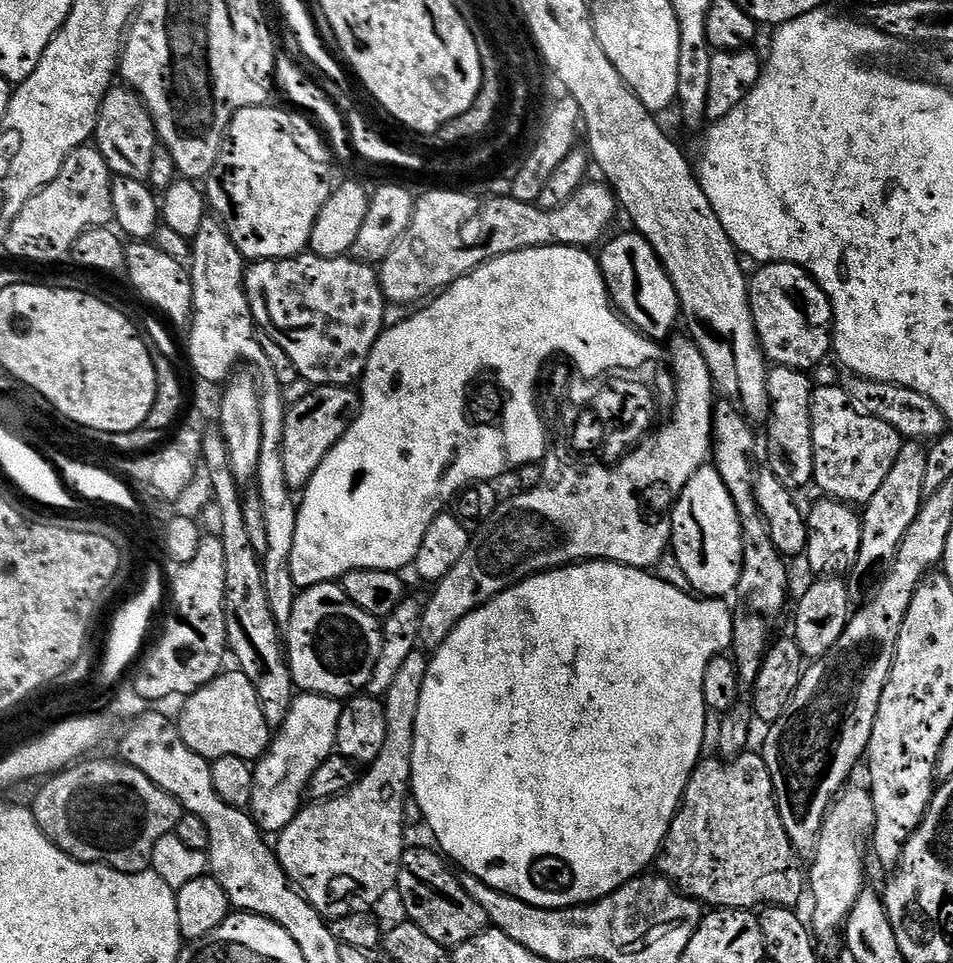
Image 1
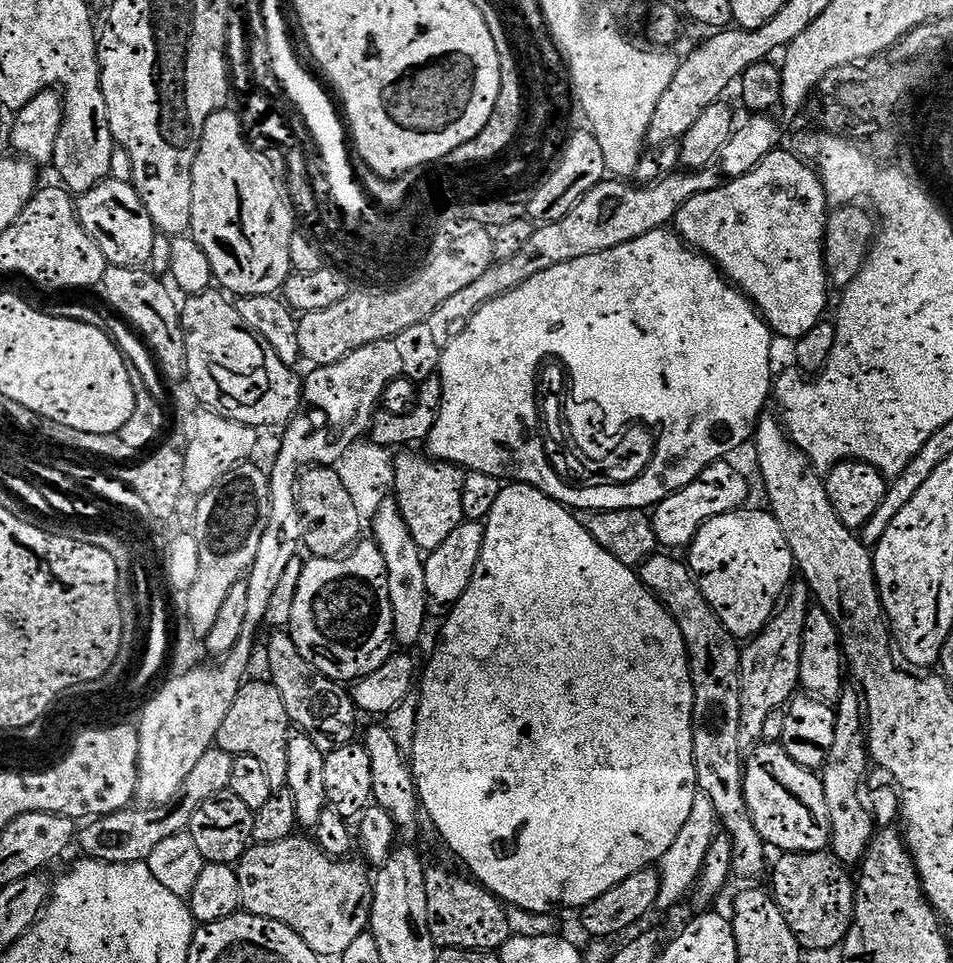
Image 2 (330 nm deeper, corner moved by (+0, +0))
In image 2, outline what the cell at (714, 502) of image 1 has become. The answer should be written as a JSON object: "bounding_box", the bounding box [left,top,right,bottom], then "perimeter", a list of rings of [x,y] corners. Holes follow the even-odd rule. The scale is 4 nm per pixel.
{"bounding_box":[686,511,797,638],"perimeter":[[[748,511],[727,512],[699,525],[686,552],[686,563],[706,602],[728,633],[737,638],[754,637],[767,626],[793,583],[792,572],[794,576],[797,571],[790,542],[771,511]]]}

